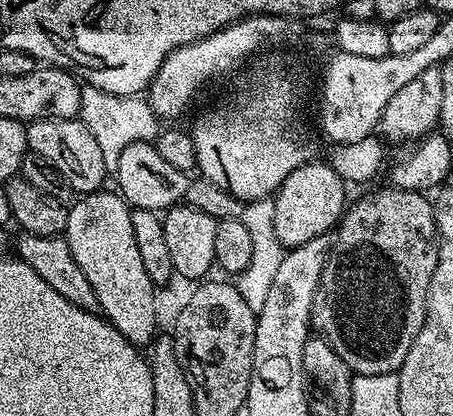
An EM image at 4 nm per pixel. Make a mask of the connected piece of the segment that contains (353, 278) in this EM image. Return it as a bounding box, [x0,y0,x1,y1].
[312,188,437,375]

